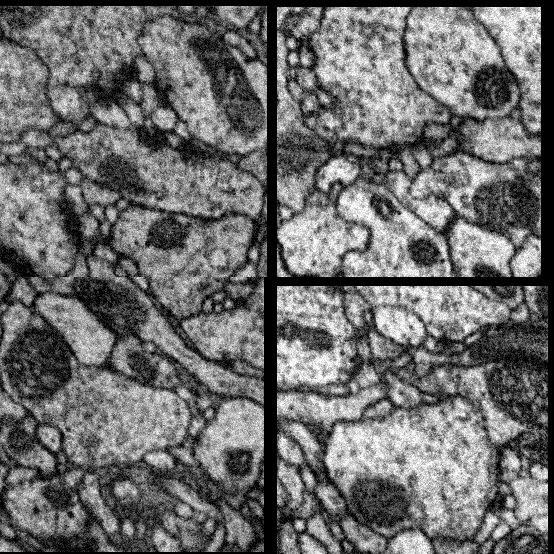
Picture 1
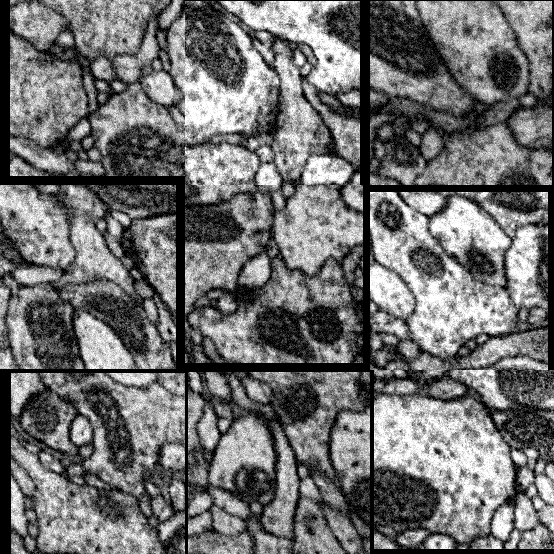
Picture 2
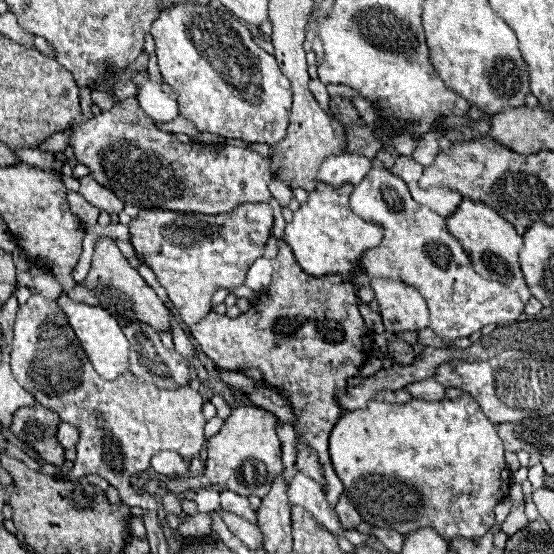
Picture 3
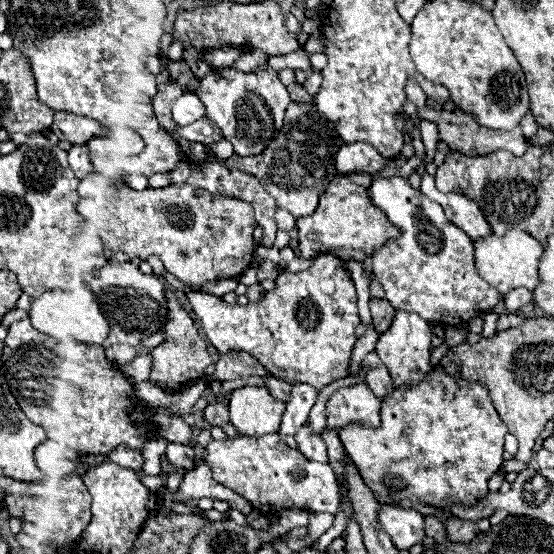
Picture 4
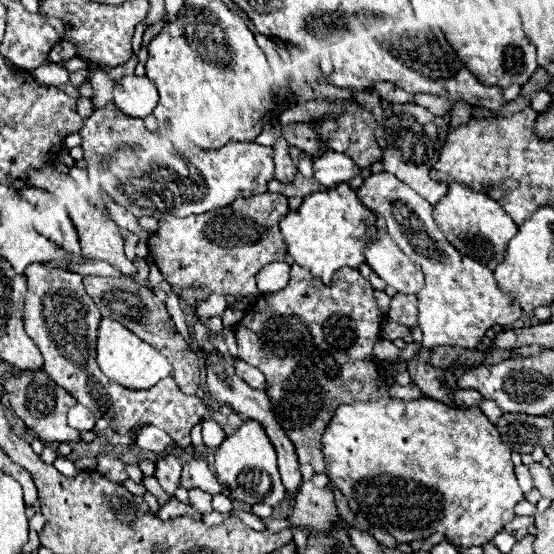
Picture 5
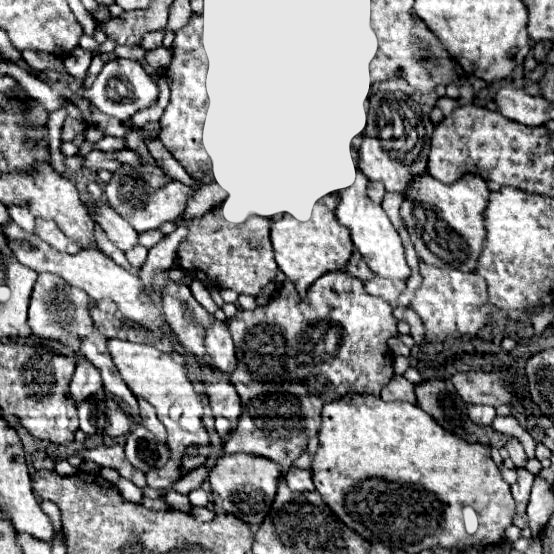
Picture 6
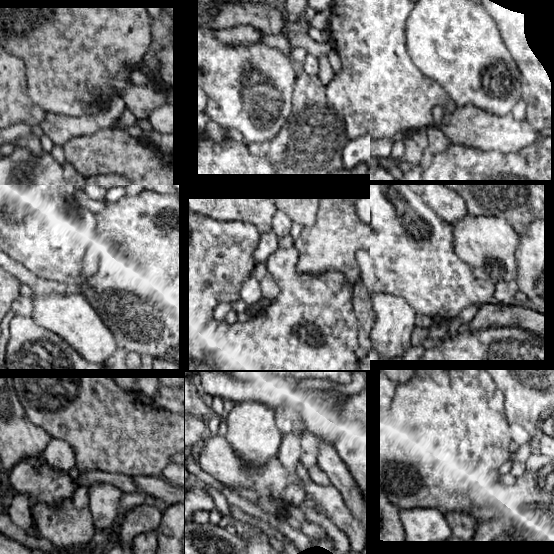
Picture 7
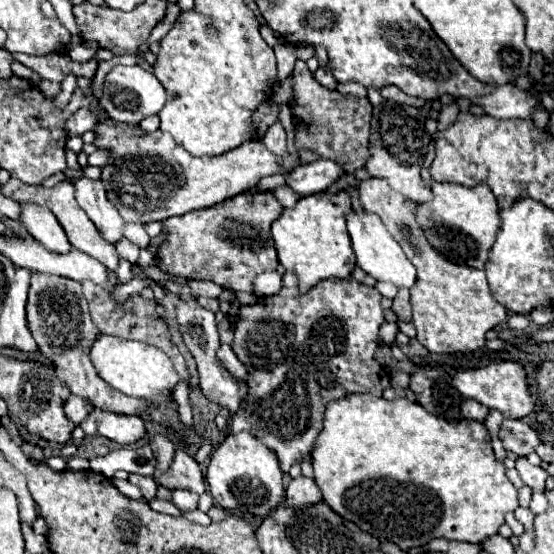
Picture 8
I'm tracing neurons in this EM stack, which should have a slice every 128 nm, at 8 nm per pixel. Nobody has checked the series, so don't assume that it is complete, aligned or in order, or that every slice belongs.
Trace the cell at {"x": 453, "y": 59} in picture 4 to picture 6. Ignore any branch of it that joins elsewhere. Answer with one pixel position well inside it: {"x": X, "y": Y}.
{"x": 477, "y": 15}

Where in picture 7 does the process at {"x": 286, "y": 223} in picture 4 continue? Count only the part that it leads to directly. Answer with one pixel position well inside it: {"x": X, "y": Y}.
{"x": 282, "y": 224}

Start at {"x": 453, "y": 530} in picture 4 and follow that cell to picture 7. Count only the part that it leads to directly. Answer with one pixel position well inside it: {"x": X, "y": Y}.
{"x": 487, "y": 532}

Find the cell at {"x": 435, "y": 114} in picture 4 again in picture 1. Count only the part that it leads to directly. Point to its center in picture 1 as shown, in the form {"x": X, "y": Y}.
{"x": 495, "y": 140}

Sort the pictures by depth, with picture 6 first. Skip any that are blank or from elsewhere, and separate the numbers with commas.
6, 8, 5, 2, 3, 1, 7, 4

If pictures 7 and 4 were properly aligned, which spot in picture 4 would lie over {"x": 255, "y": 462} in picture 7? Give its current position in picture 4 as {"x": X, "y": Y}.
{"x": 256, "y": 450}

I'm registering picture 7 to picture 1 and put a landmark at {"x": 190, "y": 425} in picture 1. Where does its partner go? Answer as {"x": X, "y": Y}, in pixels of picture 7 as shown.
{"x": 203, "y": 434}

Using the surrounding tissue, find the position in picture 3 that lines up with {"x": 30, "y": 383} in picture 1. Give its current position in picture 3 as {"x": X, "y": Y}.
{"x": 43, "y": 386}

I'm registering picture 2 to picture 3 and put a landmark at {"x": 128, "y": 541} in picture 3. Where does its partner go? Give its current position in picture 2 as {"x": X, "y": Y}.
{"x": 139, "y": 544}

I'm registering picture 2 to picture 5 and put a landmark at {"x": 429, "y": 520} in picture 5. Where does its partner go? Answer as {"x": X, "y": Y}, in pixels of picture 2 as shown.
{"x": 427, "y": 516}

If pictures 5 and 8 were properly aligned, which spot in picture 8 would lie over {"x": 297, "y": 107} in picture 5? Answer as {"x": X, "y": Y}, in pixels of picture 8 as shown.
{"x": 291, "y": 110}

